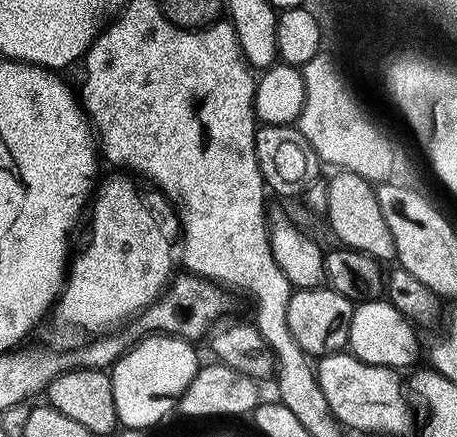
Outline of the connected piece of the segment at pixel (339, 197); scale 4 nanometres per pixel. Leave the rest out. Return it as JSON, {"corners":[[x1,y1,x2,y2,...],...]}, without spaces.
{"corners":[[334,170,328,176,327,205,323,212,329,218,329,227,337,241,351,251,369,255,378,261,396,260,395,237,391,237,391,229,387,229,383,213,379,209,377,189,358,173,347,170]]}

